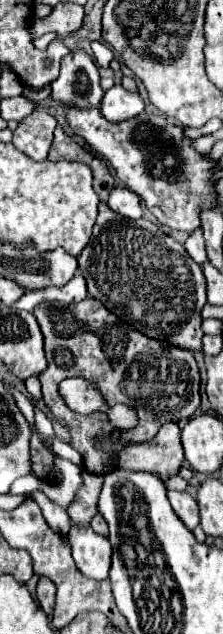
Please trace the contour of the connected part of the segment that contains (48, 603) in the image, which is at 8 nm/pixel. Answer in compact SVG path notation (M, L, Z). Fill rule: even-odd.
M39 578L39 582L37 582L37 600L39 600L41 608L43 608L47 614L51 614L51 612L53 612L55 596L55 584L53 584L51 580L47 580L47 578Z

